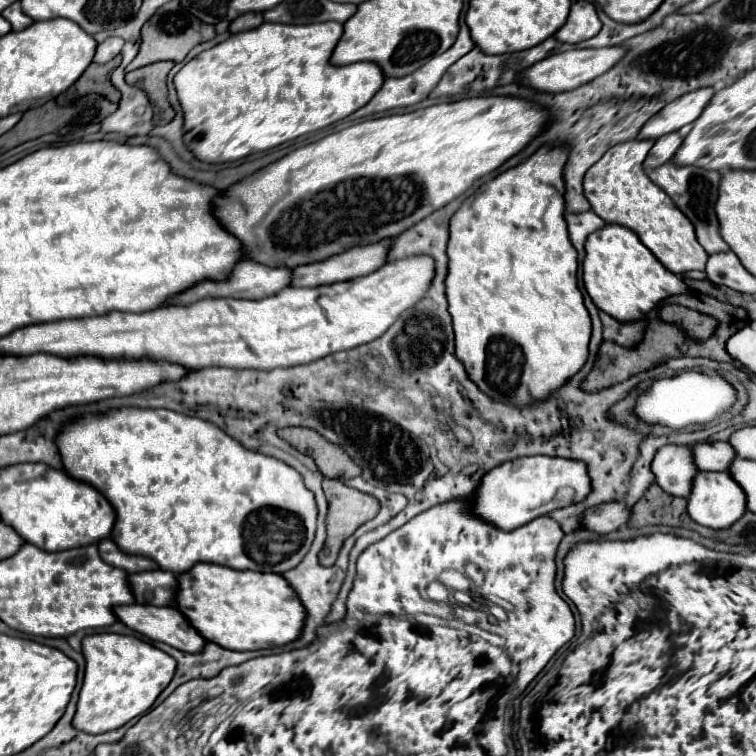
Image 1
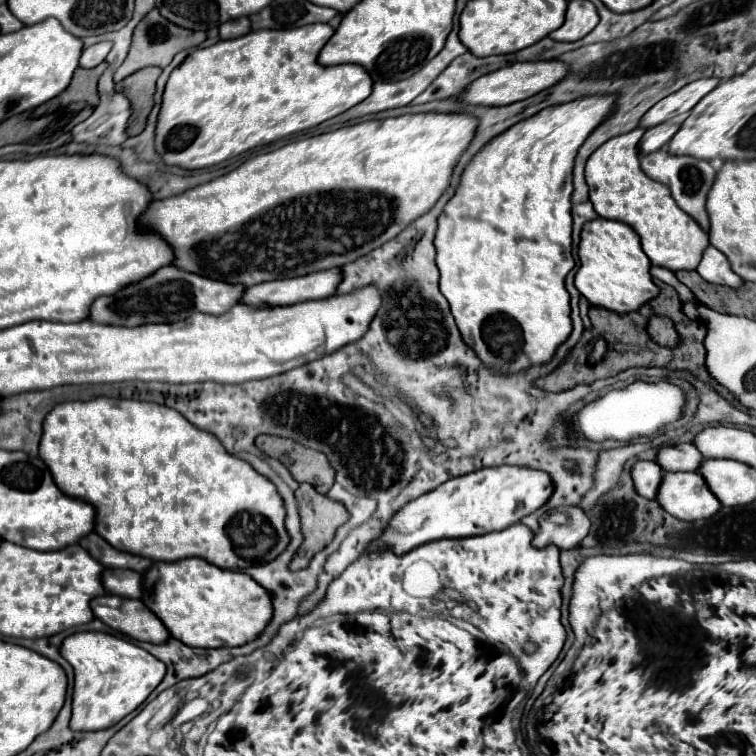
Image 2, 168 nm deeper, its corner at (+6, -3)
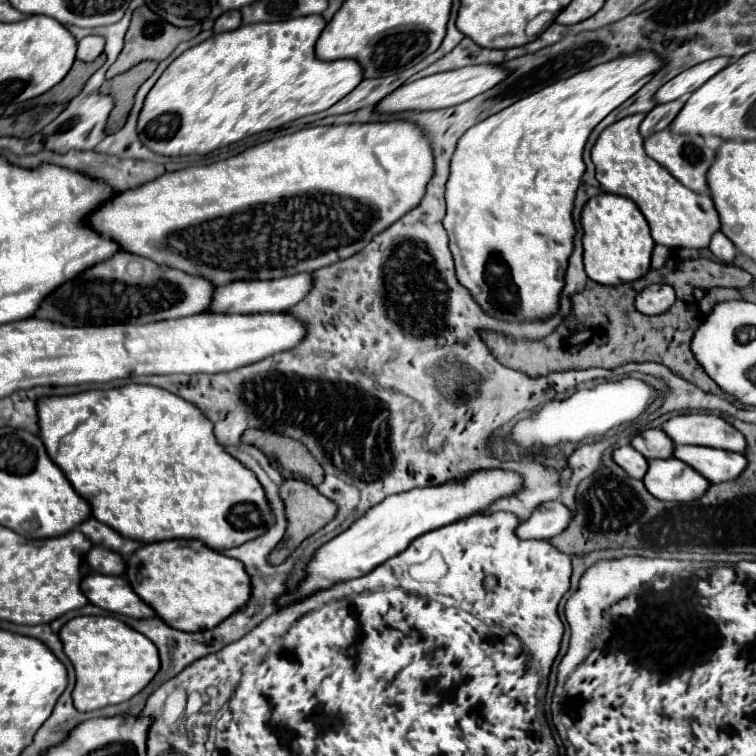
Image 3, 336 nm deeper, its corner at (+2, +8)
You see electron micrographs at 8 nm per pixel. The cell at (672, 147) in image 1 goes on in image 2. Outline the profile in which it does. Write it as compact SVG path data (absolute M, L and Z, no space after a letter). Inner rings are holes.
M665 121L665 123L661 123L657 127L651 127L649 131L645 131L645 135L641 137L641 145L639 145L641 153L647 155L651 151L661 149L665 143L669 143L669 139L677 133L677 129L679 129L679 123Z

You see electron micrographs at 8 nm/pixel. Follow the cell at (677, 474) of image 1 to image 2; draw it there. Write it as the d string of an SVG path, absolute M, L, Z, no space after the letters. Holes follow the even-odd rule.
M637 461L631 467L635 491L645 499L655 497L655 491L659 489L659 477L661 475L663 475L663 469L659 465L655 465L655 461Z

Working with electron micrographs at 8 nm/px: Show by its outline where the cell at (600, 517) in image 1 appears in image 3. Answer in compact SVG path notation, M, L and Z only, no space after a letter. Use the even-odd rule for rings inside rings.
M553 500L535 508L531 518L521 522L521 526L517 528L517 536L551 540L551 536L559 536L559 532L567 530L567 524L571 524L571 520L573 512L561 500Z

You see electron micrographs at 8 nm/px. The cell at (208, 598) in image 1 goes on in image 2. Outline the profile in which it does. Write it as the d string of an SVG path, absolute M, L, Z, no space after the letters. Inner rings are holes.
M205 559L153 563L141 581L141 601L159 615L169 635L189 647L237 647L253 641L271 619L271 601L249 575L219 569Z

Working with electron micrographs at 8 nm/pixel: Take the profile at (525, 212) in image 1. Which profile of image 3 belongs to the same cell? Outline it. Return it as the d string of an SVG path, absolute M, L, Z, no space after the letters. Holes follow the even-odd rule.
M637 52L583 70L489 116L459 140L447 180L447 214L443 226L449 234L455 276L465 284L471 296L475 296L483 312L505 322L549 320L559 312L567 260L573 252L573 238L577 234L573 224L573 202L585 172L581 160L585 142L591 130L639 92L661 64L663 60L653 52Z

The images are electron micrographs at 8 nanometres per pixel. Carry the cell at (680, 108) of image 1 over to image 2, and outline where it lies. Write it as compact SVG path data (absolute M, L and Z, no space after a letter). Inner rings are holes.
M707 77L707 79L697 79L689 85L685 85L683 89L663 97L659 103L655 103L641 119L641 127L649 129L655 127L659 123L665 123L685 111L691 111L691 107L695 103L699 103L699 99L703 99L709 91L713 91L721 81L717 77Z

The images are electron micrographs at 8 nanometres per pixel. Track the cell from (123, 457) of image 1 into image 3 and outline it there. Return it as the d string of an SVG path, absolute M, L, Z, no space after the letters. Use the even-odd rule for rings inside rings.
M127 384L121 388L113 388L113 390L105 392L103 396L91 396L91 394L53 396L53 398L43 398L39 402L37 410L39 410L41 440L47 448L49 458L63 470L63 474L67 476L67 480L71 482L75 492L79 492L91 504L93 516L99 522L115 528L121 536L139 540L143 544L161 542L161 540L177 540L177 538L193 538L193 540L201 540L211 550L221 552L221 550L245 544L247 540L255 540L255 538L263 536L271 528L271 524L275 524L275 516L271 514L271 504L269 504L265 490L259 484L257 476L245 464L241 464L239 460L235 460L231 454L225 452L225 448L213 436L213 424L203 416L203 412L195 404L191 404L163 388L145 386L145 384Z

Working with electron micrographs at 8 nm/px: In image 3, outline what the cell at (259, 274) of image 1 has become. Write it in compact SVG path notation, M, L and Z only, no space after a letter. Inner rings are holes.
M119 252L111 260L83 272L77 280L65 282L49 294L35 318L55 320L69 326L103 324L149 324L157 320L183 318L211 306L215 284L201 276L187 276L175 268L161 268L143 256Z

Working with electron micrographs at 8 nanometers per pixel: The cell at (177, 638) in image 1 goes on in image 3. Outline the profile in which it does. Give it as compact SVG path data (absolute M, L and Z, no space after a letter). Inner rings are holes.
M89 574L81 582L83 594L89 598L91 604L131 618L153 618L155 612L145 604L131 588L125 576L105 576L105 574Z

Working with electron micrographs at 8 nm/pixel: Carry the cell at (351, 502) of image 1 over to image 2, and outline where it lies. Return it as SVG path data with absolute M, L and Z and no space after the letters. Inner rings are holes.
M303 483L295 489L295 499L297 499L297 509L299 509L299 519L301 519L301 533L303 533L303 543L299 547L299 551L293 555L291 563L289 563L289 569L291 571L299 571L303 567L307 567L307 563L311 561L311 557L321 551L323 547L327 547L337 531L339 525L343 525L349 517L347 509L343 507L343 503L337 503L337 501L331 501L329 497L317 493L309 483Z

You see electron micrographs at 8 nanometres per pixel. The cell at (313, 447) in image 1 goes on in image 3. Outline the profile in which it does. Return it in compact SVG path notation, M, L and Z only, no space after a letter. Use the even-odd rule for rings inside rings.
M247 430L241 440L245 444L257 446L273 462L277 462L279 468L283 468L287 472L293 472L295 476L307 480L309 484L317 486L317 484L323 482L321 464L297 440L291 440L283 434L267 432L267 430Z

